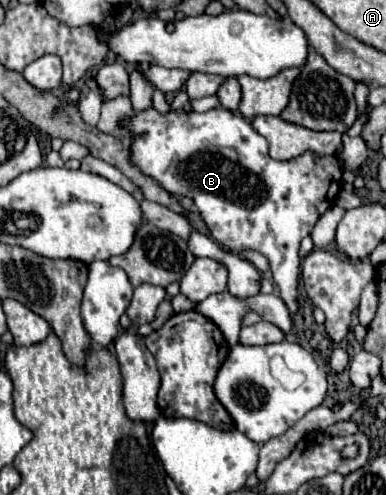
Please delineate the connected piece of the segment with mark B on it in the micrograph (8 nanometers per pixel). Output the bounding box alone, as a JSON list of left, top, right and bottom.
[128,108,342,314]

